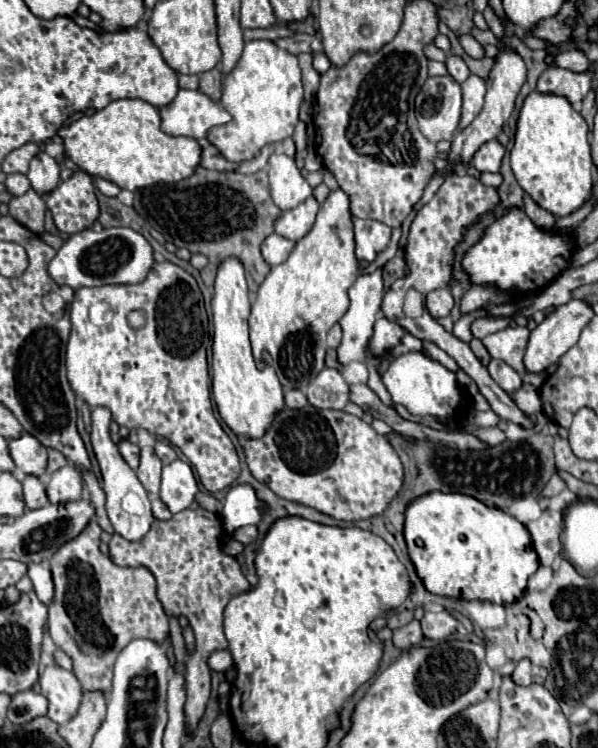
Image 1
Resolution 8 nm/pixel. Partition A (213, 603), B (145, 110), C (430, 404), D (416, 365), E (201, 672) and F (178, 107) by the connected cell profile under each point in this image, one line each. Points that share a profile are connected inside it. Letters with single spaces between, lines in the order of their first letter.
A E
B
C D
F

